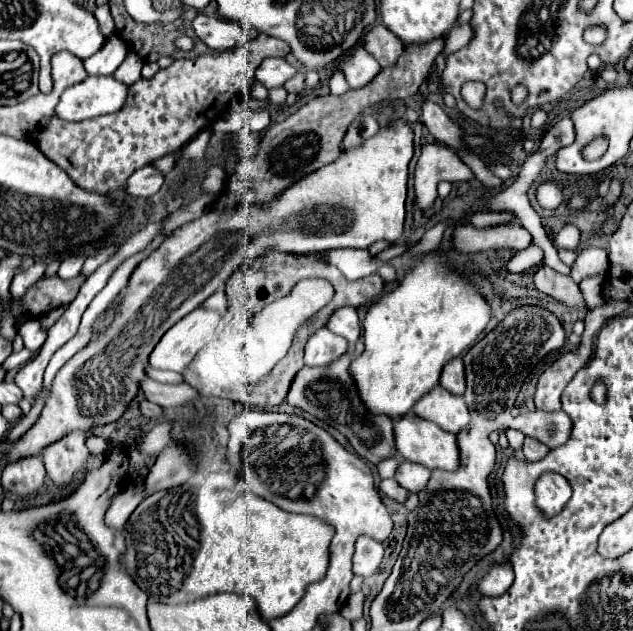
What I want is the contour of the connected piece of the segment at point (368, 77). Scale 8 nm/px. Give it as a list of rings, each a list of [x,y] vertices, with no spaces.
[[[357,46],[353,50],[353,54],[343,62],[341,70],[345,74],[349,88],[361,88],[377,76],[381,66],[377,64],[377,60],[369,52],[365,52],[363,46]]]

